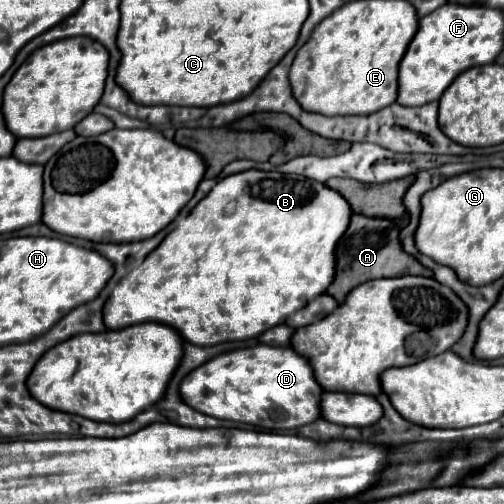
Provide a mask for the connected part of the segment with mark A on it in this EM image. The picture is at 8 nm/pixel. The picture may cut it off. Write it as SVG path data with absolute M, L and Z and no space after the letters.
M351 215L349 227L337 243L335 249L335 277L327 287L327 295L331 295L337 303L341 303L355 285L361 285L369 279L379 277L403 277L403 275L423 275L431 277L431 271L419 265L411 255L405 255L399 245L399 229L389 219L371 219L363 215Z

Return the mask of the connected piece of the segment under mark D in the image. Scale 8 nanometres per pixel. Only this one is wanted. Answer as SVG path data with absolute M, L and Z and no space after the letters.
M259 343L247 349L221 353L193 369L183 377L179 393L183 401L199 413L279 431L315 421L319 417L319 397L323 389L319 389L319 383L311 377L311 367L303 357L293 353L291 347Z

